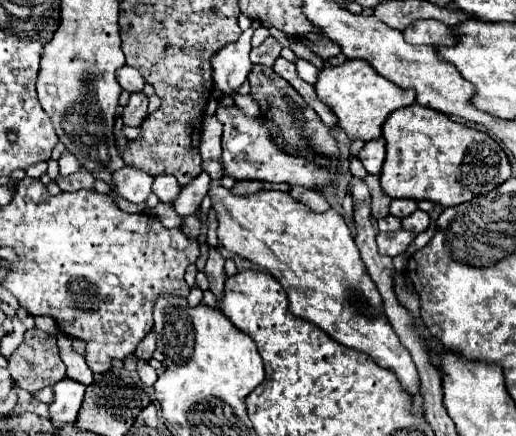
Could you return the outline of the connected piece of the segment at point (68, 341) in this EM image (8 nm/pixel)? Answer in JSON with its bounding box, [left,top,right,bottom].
[56,332,93,385]

